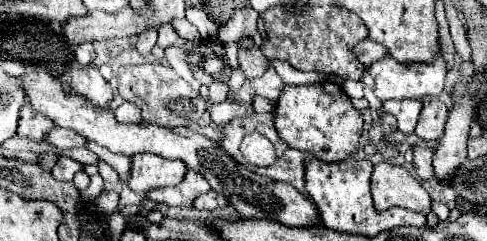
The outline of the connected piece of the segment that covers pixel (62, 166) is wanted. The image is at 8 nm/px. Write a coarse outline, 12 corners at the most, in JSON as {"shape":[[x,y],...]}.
{"shape":[[59,157],[53,165],[57,181],[71,181],[85,167],[73,159]]}

